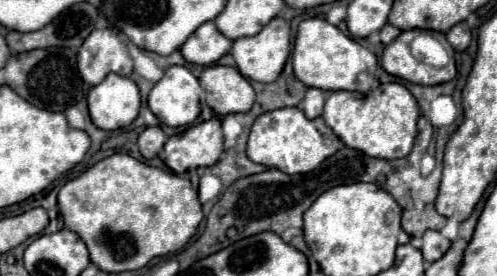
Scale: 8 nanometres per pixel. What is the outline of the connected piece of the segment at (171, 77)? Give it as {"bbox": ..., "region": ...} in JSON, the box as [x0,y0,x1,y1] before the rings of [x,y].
{"bbox":[149,66,203,126],"region":[[[171,66],[149,92],[151,112],[167,126],[193,124],[201,114],[203,88],[185,66]]]}

